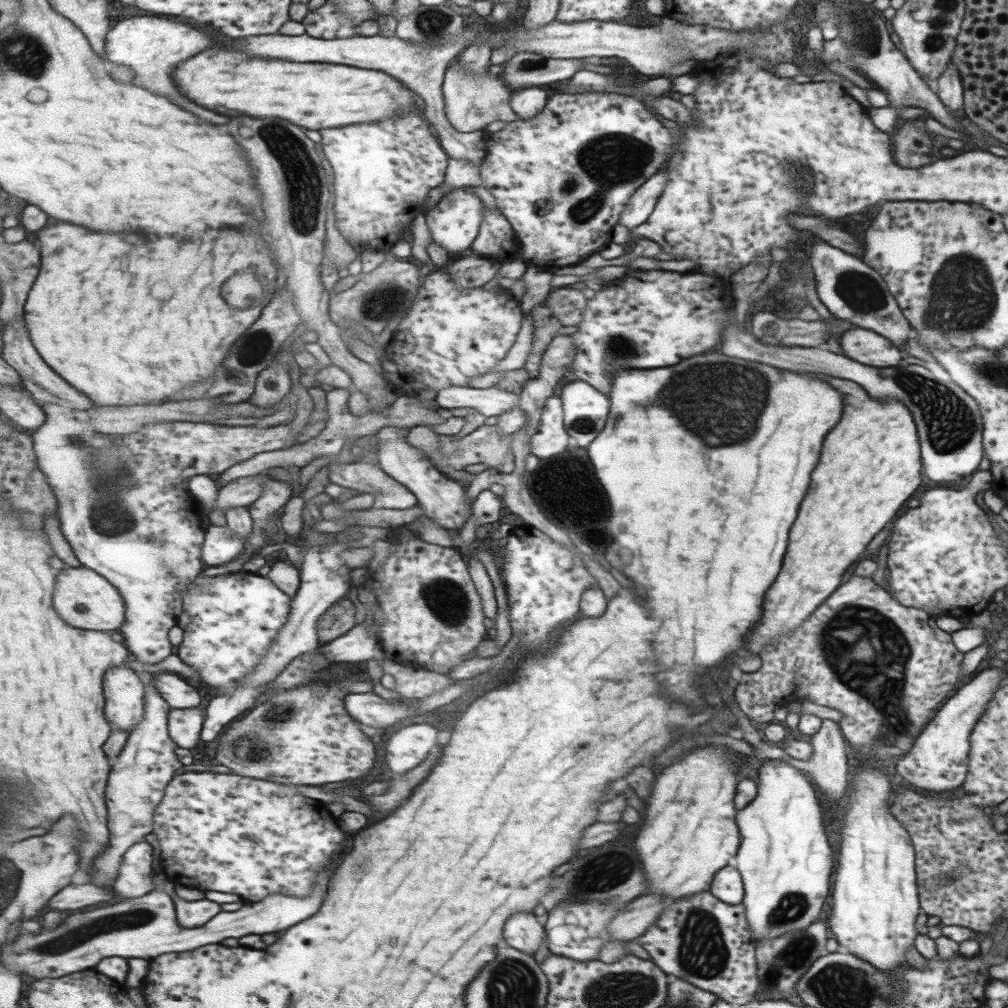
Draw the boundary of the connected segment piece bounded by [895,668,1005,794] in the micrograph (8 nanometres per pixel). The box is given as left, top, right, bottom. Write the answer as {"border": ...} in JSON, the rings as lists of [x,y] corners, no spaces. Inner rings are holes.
{"border":[[[1002,668],[979,671],[975,678],[962,685],[951,698],[948,698],[947,702],[939,708],[939,718],[935,714],[935,718],[927,724],[927,730],[923,730],[923,734],[919,734],[919,738],[915,740],[911,752],[907,752],[902,756],[903,760],[898,760],[895,764],[896,776],[915,788],[935,792],[935,794],[957,788],[967,772],[969,734],[982,716],[985,704],[991,700],[1003,676],[1005,670]]]}

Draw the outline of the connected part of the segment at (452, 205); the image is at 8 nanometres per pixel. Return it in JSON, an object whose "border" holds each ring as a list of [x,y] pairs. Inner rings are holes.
{"border":[[[455,190],[445,195],[427,215],[434,242],[451,254],[462,256],[470,253],[472,244],[479,236],[483,221],[486,218],[486,208],[483,200],[469,190]]]}

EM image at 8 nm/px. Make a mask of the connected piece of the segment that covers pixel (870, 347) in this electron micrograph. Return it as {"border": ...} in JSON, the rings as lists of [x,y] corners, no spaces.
{"border":[[[853,328],[841,334],[839,338],[843,354],[847,358],[855,358],[855,362],[863,362],[865,366],[895,366],[901,360],[899,350],[885,340],[883,336],[863,330],[863,328]]]}

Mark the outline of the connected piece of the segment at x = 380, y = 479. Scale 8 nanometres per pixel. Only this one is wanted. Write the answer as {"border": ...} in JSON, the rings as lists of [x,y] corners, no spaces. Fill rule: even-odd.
{"border":[[[369,461],[363,464],[349,464],[349,466],[332,466],[327,464],[328,479],[333,476],[334,484],[344,488],[357,489],[363,493],[375,494],[372,508],[394,508],[407,510],[418,504],[418,498],[400,482],[389,476],[379,464]]]}

